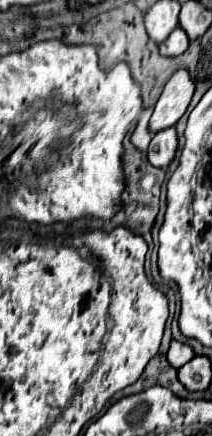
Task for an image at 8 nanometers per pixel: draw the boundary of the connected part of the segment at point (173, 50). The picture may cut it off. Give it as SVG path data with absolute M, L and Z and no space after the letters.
M177 26L177 28L169 34L169 38L159 44L159 52L161 52L163 56L179 56L179 54L183 54L183 52L187 50L187 46L189 46L187 34L183 34L183 28Z

